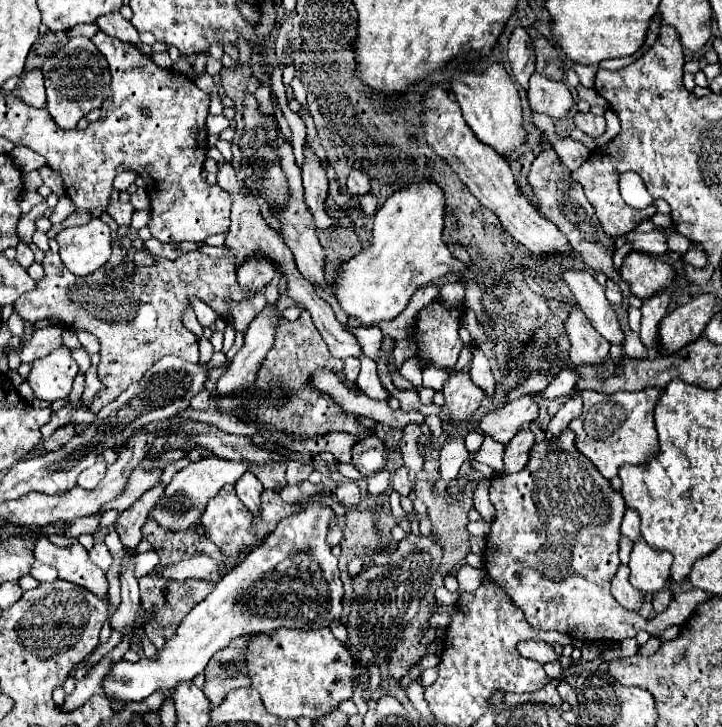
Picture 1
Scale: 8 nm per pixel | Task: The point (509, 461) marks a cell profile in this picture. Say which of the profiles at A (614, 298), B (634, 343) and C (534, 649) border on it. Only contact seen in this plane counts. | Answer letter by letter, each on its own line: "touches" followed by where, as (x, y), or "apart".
A: apart
B: apart
C: apart

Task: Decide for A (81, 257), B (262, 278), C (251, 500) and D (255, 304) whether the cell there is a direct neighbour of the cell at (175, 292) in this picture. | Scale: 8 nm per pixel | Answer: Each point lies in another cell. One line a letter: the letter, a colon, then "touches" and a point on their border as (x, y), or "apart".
A: touches (71, 271)
B: touches (239, 285)
C: apart
D: touches (233, 300)

